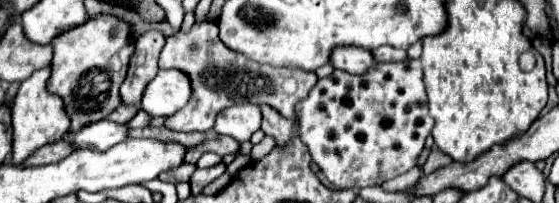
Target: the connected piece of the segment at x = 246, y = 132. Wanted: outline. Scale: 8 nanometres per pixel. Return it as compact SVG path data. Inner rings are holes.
M232 105L218 115L214 131L220 135L230 135L238 143L244 143L260 129L262 113L258 105Z

